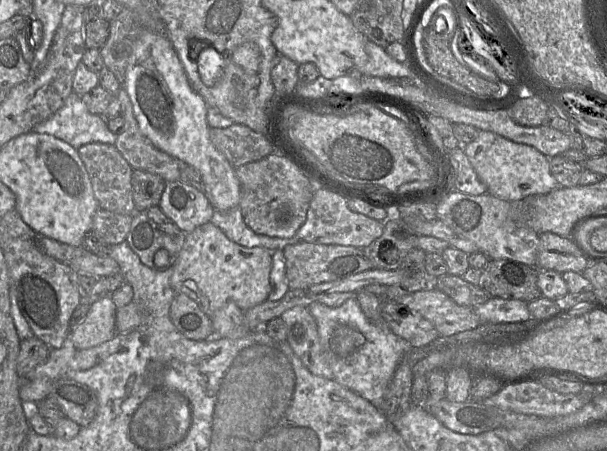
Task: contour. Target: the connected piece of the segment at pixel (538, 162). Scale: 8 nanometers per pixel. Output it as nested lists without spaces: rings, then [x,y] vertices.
[[[480,131],[478,137],[464,147],[487,192],[506,201],[519,201],[529,195],[544,195],[559,187],[551,174],[549,158],[536,148],[513,142],[491,131]]]

